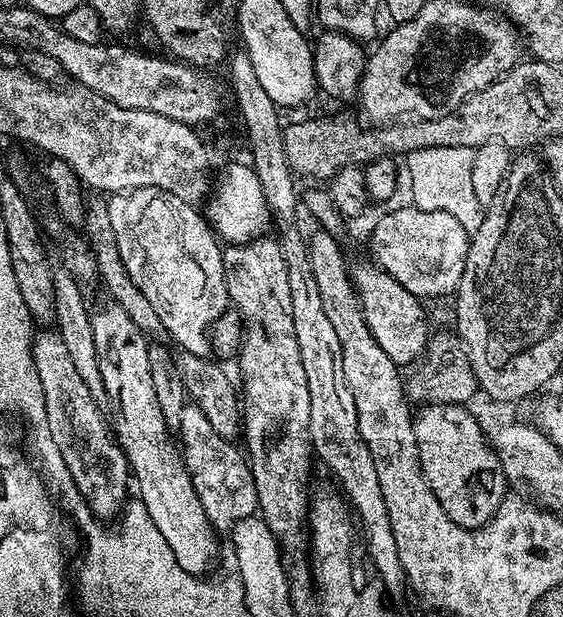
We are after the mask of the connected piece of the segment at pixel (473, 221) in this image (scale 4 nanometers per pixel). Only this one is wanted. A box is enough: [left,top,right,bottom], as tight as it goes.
[404,148,485,235]

